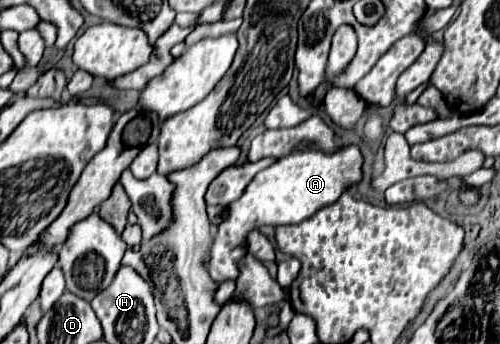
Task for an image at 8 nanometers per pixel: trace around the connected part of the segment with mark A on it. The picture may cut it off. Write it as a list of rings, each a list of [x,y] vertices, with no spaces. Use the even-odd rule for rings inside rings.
[[[356,145],[344,147],[334,155],[322,151],[300,151],[278,159],[274,165],[262,169],[254,175],[250,185],[244,189],[242,197],[228,205],[228,217],[216,225],[214,245],[210,251],[208,273],[214,283],[238,281],[238,263],[246,255],[246,237],[250,231],[262,225],[298,225],[312,217],[324,205],[334,203],[342,191],[362,177],[362,155]]]

